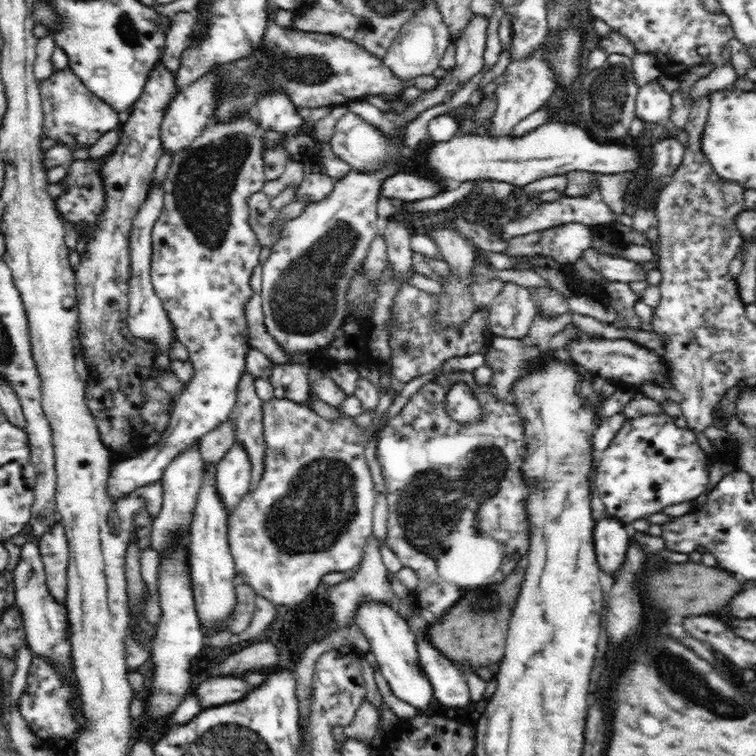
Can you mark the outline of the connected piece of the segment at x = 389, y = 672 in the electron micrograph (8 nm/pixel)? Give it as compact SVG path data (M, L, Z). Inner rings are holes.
M366 600L356 608L354 622L369 643L371 653L376 657L377 668L390 684L392 692L416 708L428 708L435 696L432 696L432 685L418 661L417 643L406 619L395 607L378 600Z

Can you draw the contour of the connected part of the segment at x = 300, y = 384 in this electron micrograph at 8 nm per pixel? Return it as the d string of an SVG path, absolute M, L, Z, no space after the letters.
M296 363L289 365L275 365L269 382L275 390L277 399L290 399L295 403L301 403L302 406L311 406L311 388L306 376L308 367Z

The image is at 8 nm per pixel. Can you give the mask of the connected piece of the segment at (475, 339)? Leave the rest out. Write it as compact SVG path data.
M404 283L402 284L401 291L396 293L394 306L392 306L392 314L396 316L398 328L394 326L392 338L389 338L389 345L392 348L392 372L395 382L405 384L410 382L413 378L418 378L418 376L436 372L445 361L451 358L482 352L482 346L484 346L484 342L486 342L482 330L484 330L484 326L488 326L488 312L477 310L462 327L444 328L440 326L439 312L437 309L438 296L426 294L426 292L422 292L421 289L414 288L413 285Z

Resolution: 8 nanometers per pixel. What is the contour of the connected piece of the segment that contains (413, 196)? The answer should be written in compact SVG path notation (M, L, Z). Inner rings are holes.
M408 171L389 176L383 182L381 196L388 199L398 198L404 203L409 203L435 197L444 191L448 189L436 182L435 178L427 175L426 178L420 178L420 175Z

